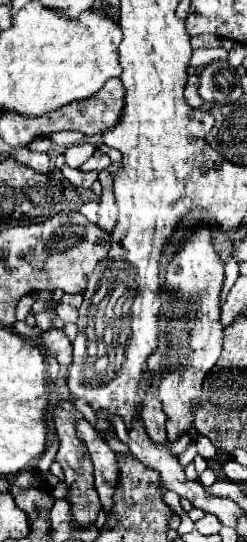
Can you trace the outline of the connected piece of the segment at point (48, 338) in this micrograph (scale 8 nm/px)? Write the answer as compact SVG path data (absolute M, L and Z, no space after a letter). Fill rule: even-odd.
M53 328L53 330L41 332L39 342L43 344L47 356L55 356L61 366L71 364L71 342L69 342L69 338L65 336L63 330Z

